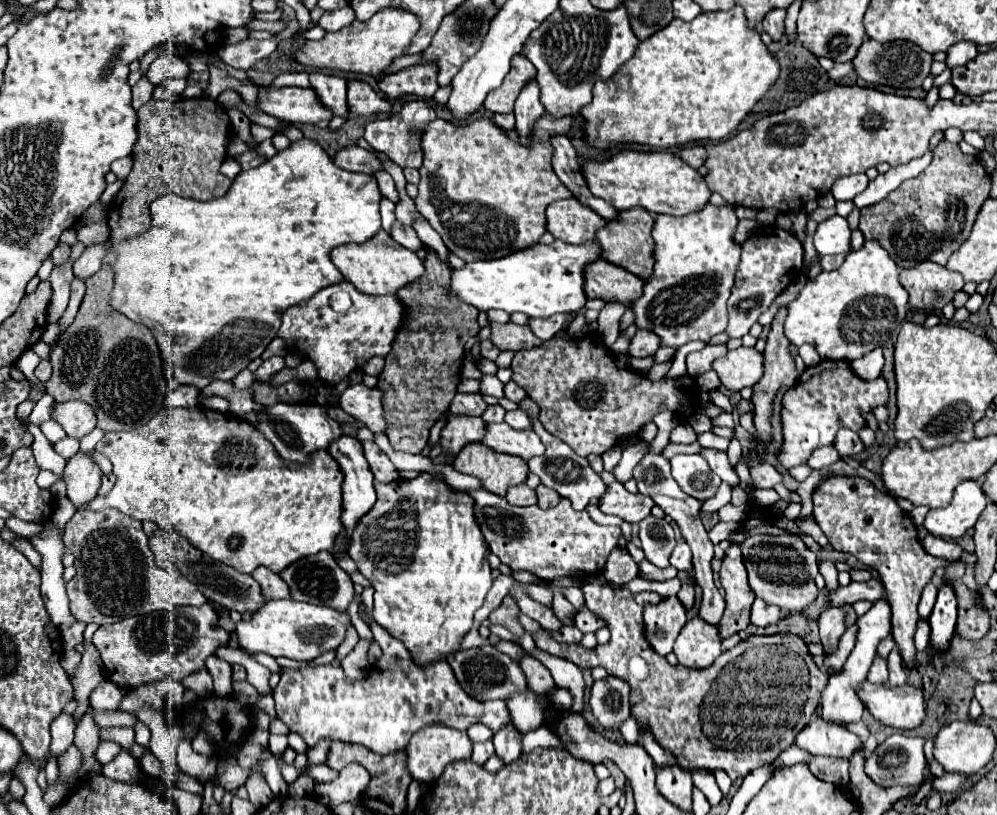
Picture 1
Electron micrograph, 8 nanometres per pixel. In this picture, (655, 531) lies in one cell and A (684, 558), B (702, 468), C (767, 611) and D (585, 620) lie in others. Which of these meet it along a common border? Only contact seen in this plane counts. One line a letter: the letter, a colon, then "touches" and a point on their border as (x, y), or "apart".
A: touches (672, 553)
B: apart
C: apart
D: apart

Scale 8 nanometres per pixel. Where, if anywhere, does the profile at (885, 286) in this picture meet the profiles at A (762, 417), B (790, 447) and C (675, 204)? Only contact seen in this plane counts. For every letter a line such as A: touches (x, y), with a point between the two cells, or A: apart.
A: touches (783, 327)
B: touches (836, 360)
C: apart

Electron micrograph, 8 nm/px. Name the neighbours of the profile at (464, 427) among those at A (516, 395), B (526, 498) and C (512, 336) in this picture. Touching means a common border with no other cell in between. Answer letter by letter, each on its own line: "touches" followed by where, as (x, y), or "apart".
A: apart
B: apart
C: apart

